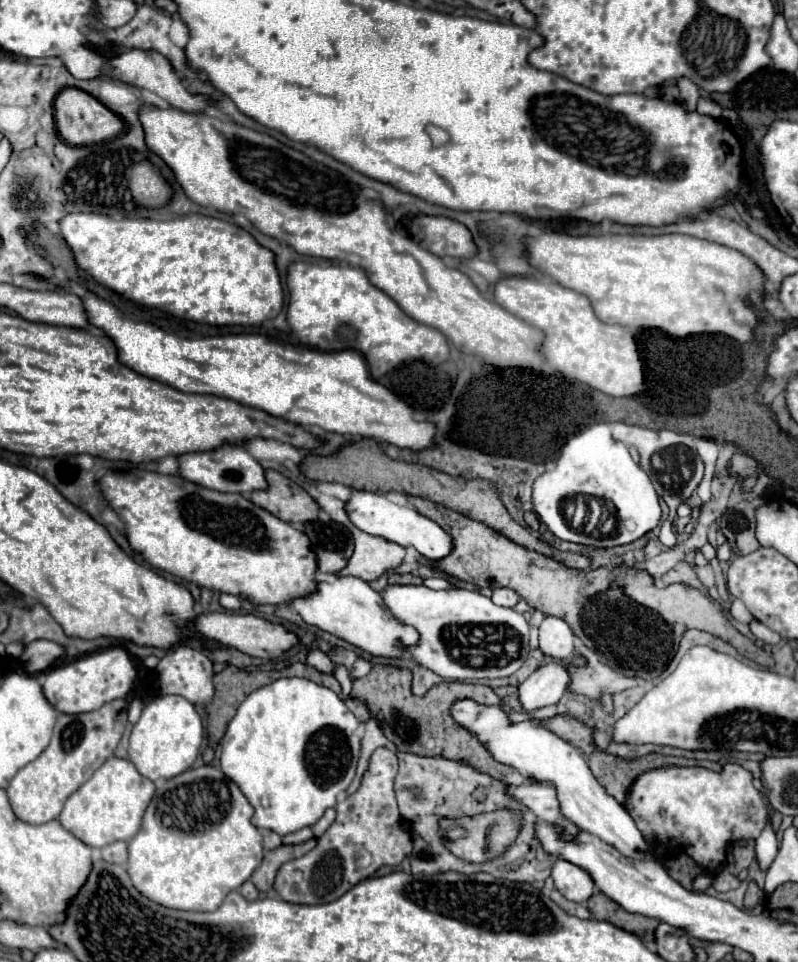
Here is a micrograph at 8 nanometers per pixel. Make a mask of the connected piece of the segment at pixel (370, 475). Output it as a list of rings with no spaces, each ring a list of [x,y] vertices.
[[[361,439],[357,443],[351,443],[347,447],[343,447],[337,455],[333,457],[317,457],[317,455],[309,455],[303,459],[301,467],[303,475],[311,481],[327,481],[327,483],[341,483],[347,485],[351,489],[359,489],[359,491],[395,491],[395,493],[405,493],[405,495],[415,495],[415,497],[423,497],[429,499],[433,503],[445,505],[461,515],[467,515],[469,519],[481,521],[485,525],[489,525],[491,529],[499,531],[501,535],[505,535],[507,539],[533,549],[541,555],[547,555],[571,569],[589,569],[591,567],[591,559],[585,555],[577,555],[577,553],[563,553],[557,551],[553,547],[549,547],[547,543],[539,541],[537,537],[533,537],[529,533],[529,529],[521,527],[517,521],[513,521],[513,517],[507,513],[499,491],[495,487],[493,481],[485,481],[485,479],[473,479],[473,481],[465,481],[461,477],[449,477],[441,471],[417,465],[417,463],[405,463],[405,461],[395,461],[389,459],[383,451],[379,451],[379,445],[373,439]]]

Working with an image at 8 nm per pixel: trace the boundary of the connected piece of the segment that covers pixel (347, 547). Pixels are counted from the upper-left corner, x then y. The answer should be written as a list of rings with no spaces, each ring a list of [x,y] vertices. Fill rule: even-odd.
[[[315,521],[307,523],[303,531],[311,539],[311,549],[319,559],[321,573],[339,573],[347,565],[353,555],[353,539],[347,527],[335,521]]]

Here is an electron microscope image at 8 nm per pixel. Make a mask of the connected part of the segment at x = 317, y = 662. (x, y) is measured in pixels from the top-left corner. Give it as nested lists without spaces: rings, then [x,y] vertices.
[[[309,649],[309,651],[307,651],[307,665],[315,667],[317,671],[327,673],[327,675],[333,675],[333,671],[335,671],[333,661],[331,661],[329,655],[327,655],[325,651],[321,651],[321,649]]]

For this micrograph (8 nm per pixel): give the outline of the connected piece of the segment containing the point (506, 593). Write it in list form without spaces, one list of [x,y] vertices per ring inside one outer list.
[[[505,587],[493,589],[491,599],[493,599],[495,605],[501,605],[501,607],[515,607],[519,603],[519,595],[515,591],[511,591],[511,589],[505,589]]]

